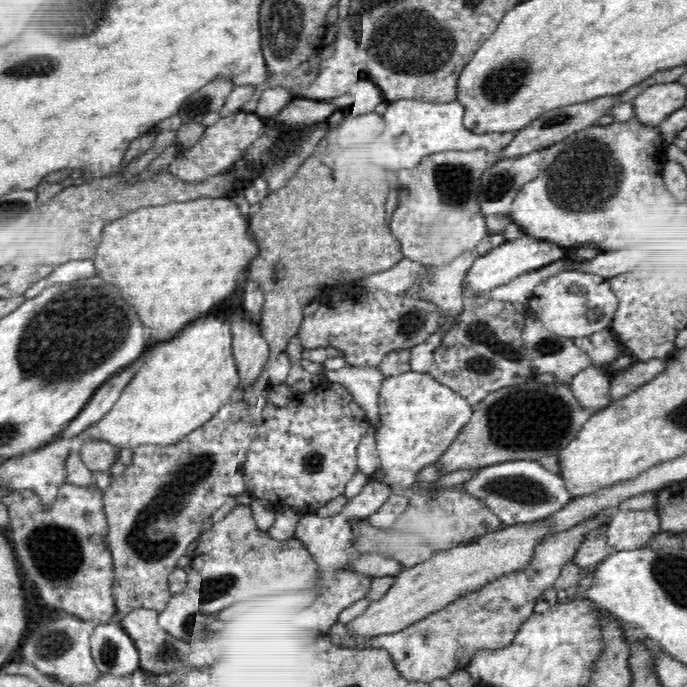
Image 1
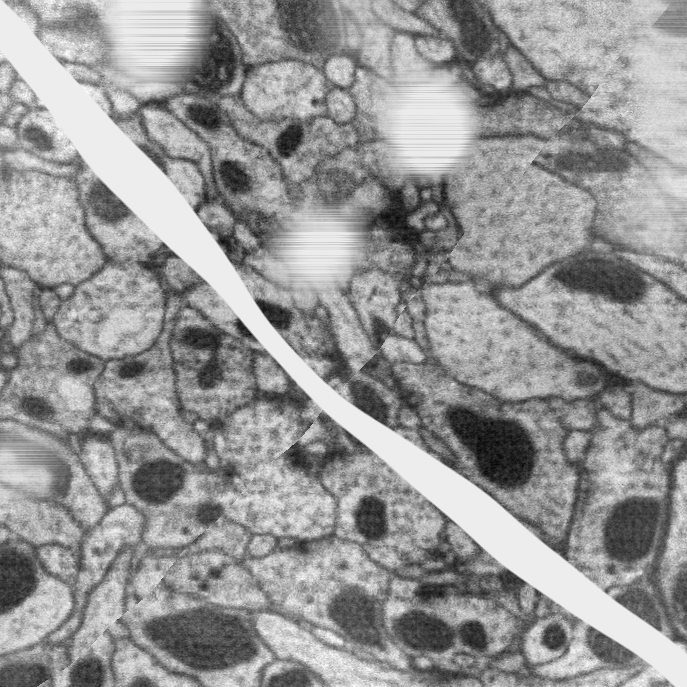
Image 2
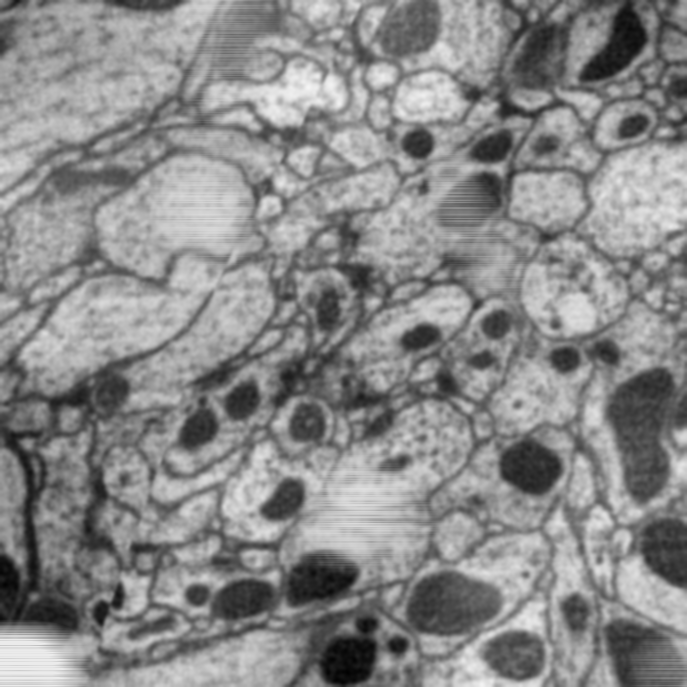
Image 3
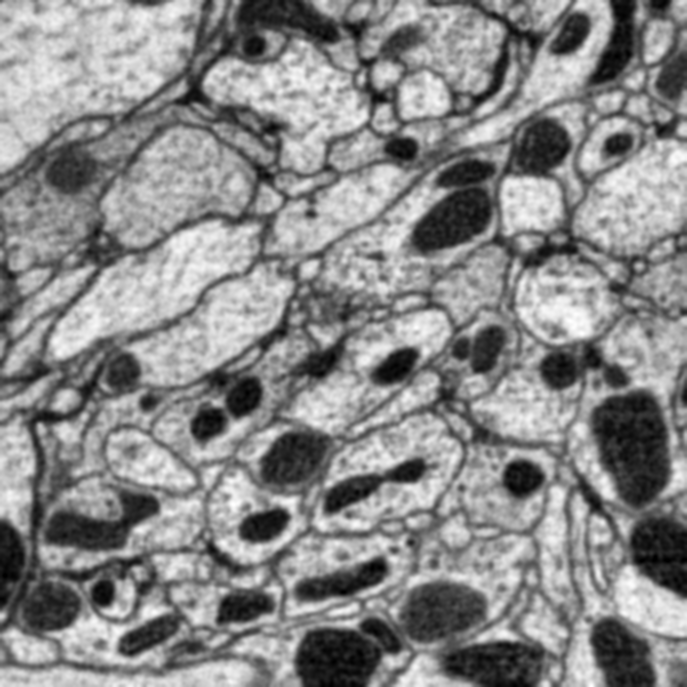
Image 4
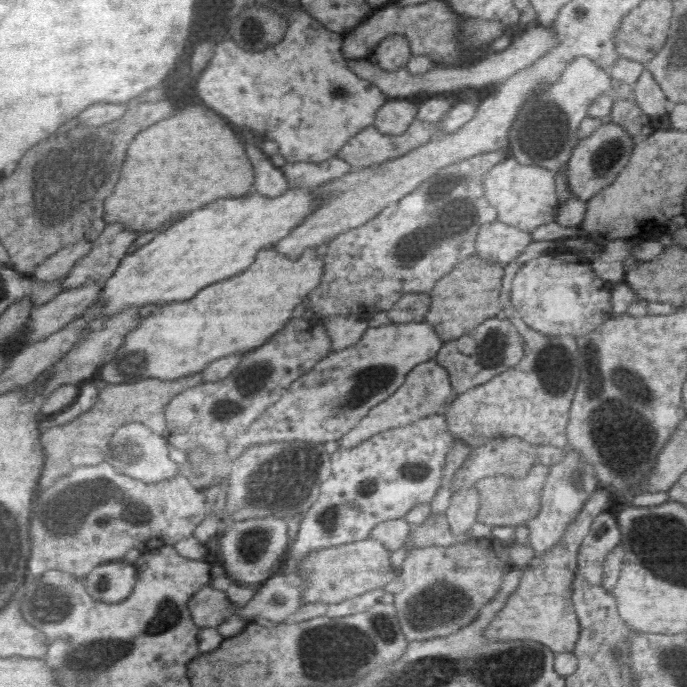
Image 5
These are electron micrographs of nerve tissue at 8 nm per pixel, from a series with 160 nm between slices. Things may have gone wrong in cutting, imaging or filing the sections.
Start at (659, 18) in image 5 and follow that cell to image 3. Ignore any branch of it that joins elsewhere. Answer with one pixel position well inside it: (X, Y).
(675, 47)

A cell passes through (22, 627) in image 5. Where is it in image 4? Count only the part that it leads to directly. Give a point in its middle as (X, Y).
(26, 649)

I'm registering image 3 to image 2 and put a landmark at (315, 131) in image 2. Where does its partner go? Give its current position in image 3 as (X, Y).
(399, 144)

